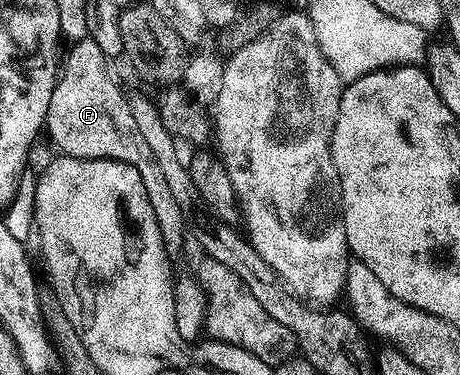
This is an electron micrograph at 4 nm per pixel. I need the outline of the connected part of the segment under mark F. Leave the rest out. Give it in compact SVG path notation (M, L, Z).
M91 36L76 42L70 49L66 61L62 63L54 91L51 92L47 117L44 120L45 132L61 154L74 158L106 158L132 165L142 177L147 199L158 221L164 249L169 256L183 247L187 228L182 211L174 200L167 182L154 159L152 151L128 108L126 93L121 90L108 69L107 55Z

